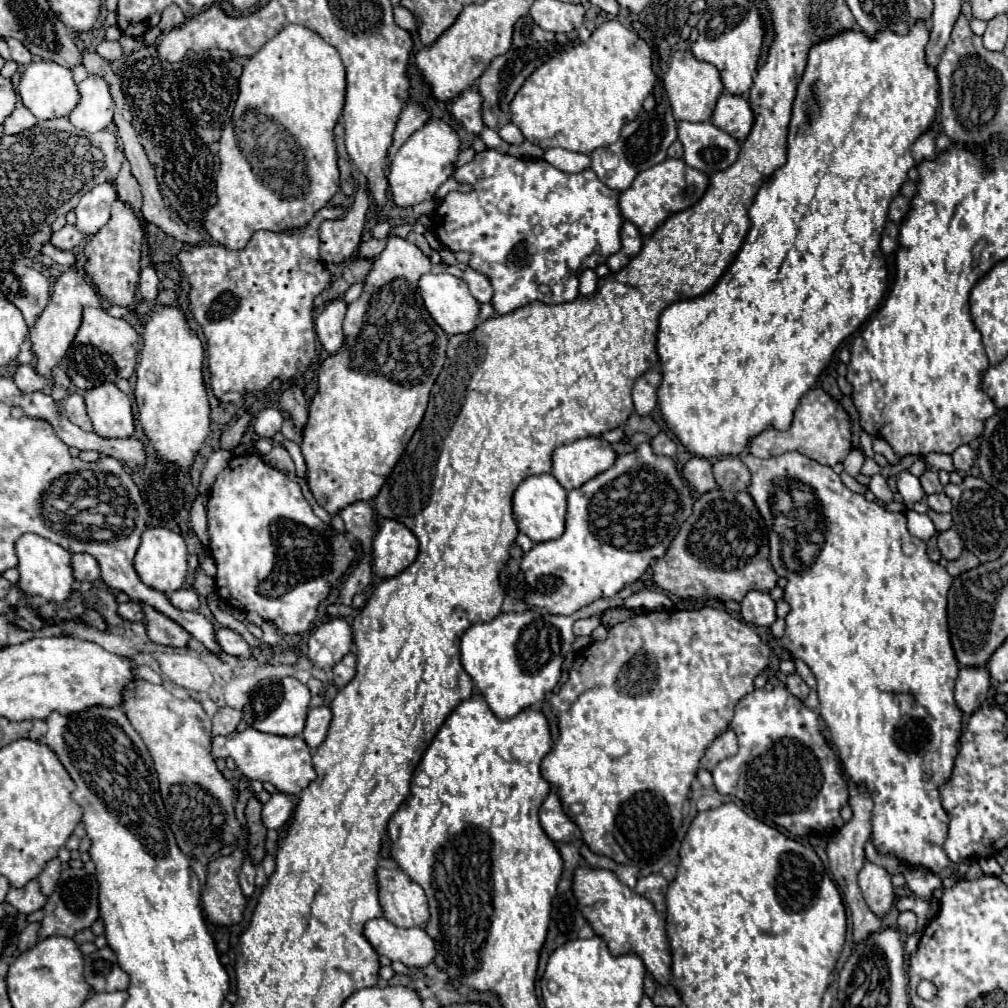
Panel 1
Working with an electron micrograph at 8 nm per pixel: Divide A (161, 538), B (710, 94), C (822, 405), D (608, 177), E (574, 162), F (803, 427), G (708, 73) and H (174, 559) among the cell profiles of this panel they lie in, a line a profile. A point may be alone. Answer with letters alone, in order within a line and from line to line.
A H
B G
C F
D
E

